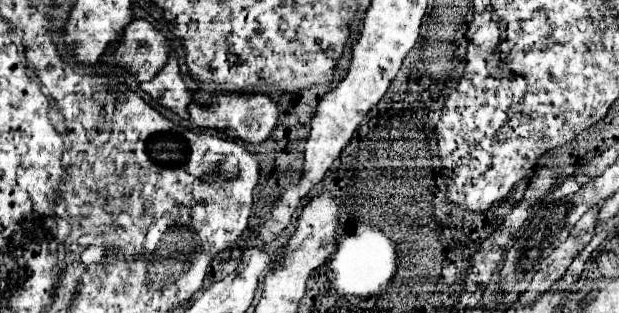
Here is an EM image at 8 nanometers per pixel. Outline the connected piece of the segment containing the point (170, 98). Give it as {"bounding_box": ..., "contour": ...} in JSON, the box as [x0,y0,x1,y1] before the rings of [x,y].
{"bounding_box":[140,57,192,119],"contour":[[[170,57],[164,69],[150,83],[140,83],[140,89],[148,93],[154,101],[158,101],[162,107],[170,109],[182,119],[188,119],[186,107],[192,101],[192,93],[184,87],[176,57]]]}

